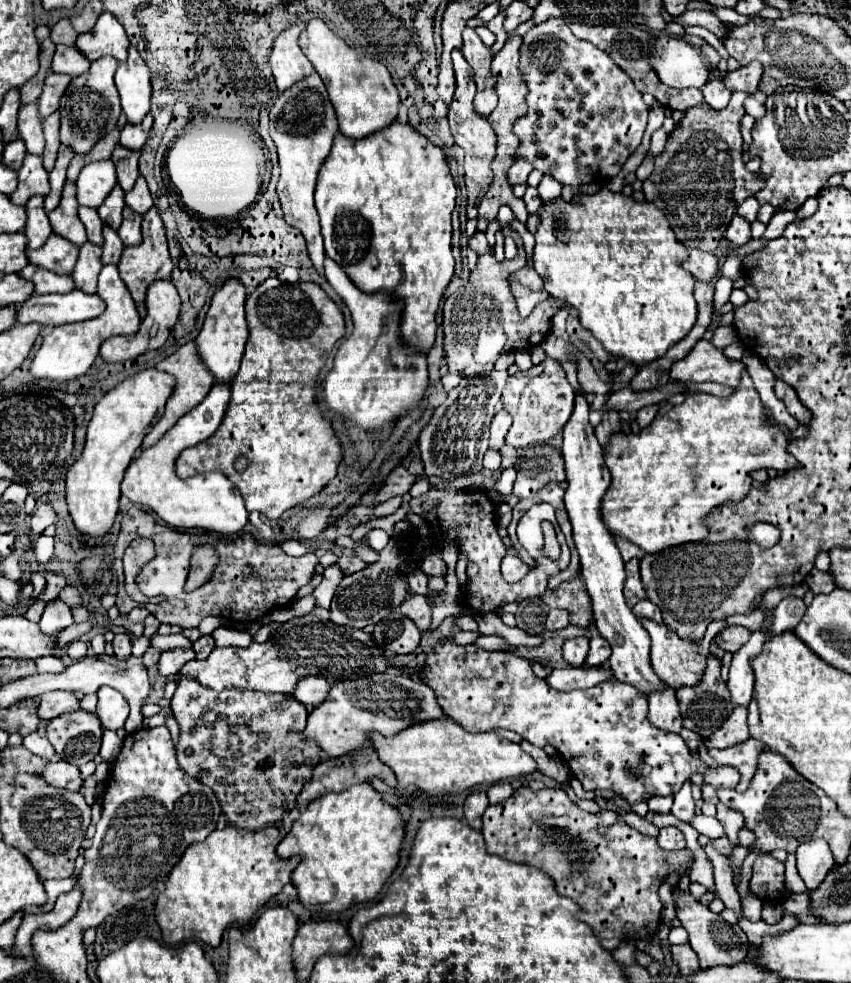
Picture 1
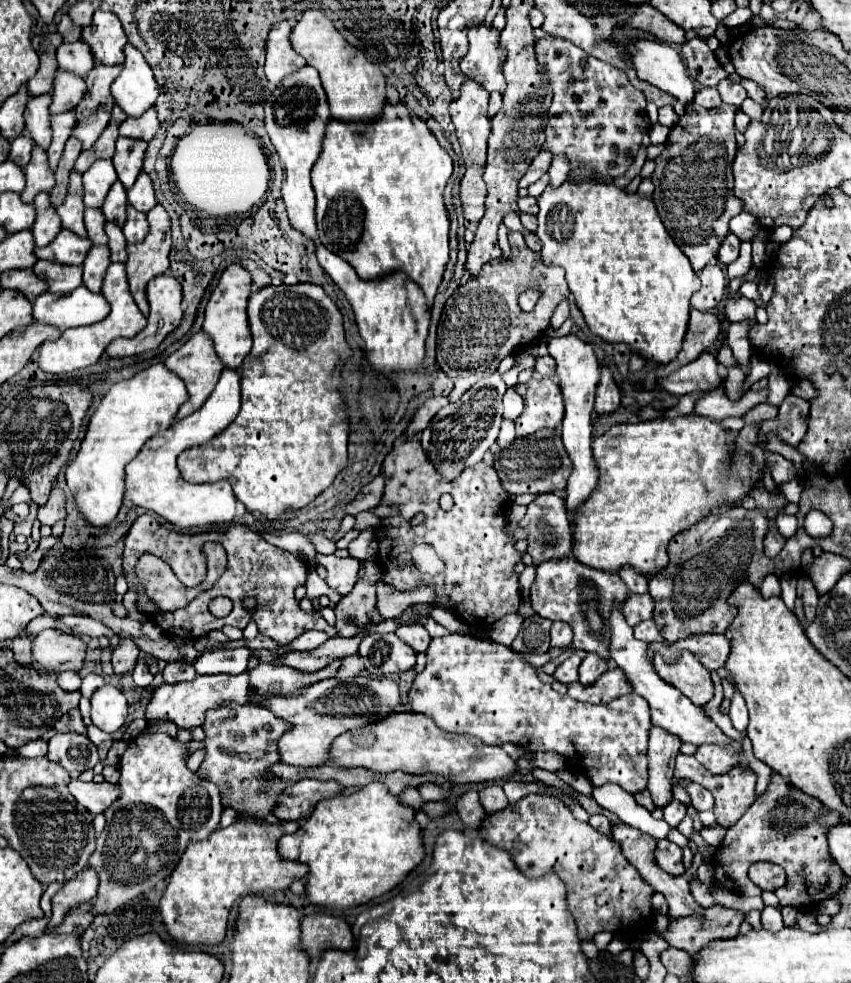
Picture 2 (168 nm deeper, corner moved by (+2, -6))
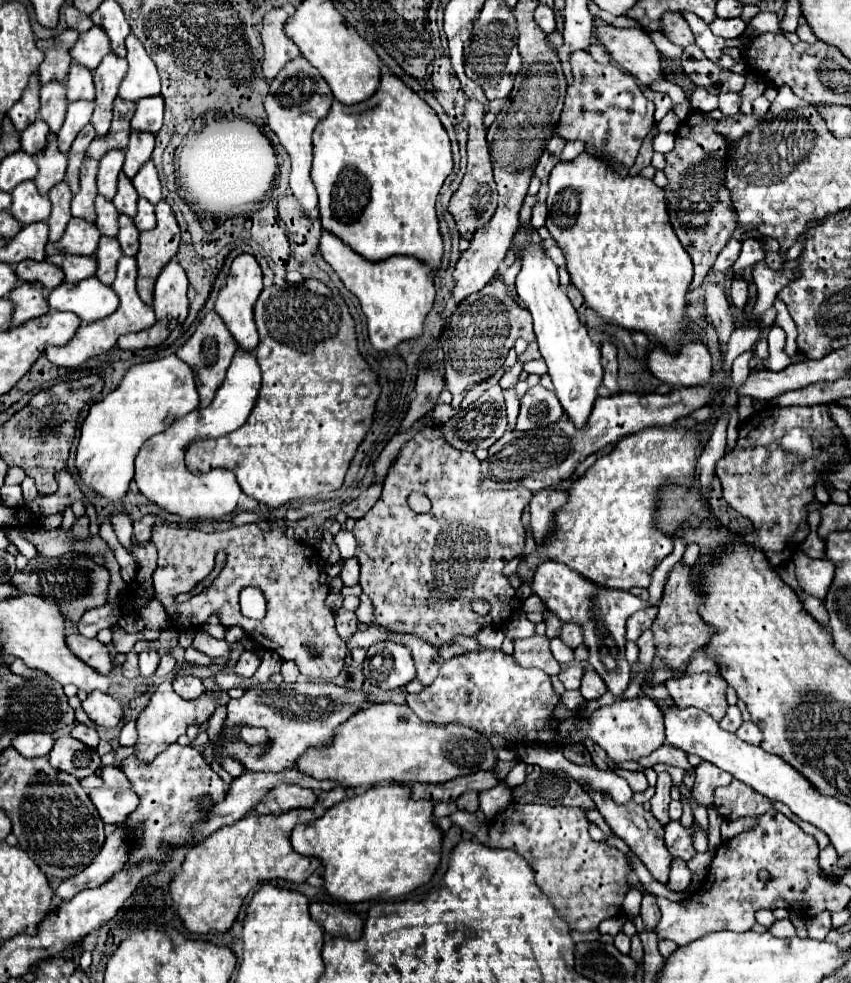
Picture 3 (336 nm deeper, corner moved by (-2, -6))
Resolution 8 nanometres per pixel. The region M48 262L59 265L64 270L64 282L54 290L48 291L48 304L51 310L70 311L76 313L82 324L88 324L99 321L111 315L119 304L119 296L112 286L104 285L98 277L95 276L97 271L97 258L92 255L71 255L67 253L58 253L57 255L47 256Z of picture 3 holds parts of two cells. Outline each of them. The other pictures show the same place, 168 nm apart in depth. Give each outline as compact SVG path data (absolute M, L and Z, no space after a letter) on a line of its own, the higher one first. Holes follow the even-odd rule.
M58 253L57 255L47 256L48 262L59 265L64 270L64 282L78 284L83 279L93 277L97 271L97 258L92 255L71 255Z
M88 277L78 284L62 282L48 291L51 310L76 313L82 324L99 321L111 315L119 304L112 286L104 285L98 277Z

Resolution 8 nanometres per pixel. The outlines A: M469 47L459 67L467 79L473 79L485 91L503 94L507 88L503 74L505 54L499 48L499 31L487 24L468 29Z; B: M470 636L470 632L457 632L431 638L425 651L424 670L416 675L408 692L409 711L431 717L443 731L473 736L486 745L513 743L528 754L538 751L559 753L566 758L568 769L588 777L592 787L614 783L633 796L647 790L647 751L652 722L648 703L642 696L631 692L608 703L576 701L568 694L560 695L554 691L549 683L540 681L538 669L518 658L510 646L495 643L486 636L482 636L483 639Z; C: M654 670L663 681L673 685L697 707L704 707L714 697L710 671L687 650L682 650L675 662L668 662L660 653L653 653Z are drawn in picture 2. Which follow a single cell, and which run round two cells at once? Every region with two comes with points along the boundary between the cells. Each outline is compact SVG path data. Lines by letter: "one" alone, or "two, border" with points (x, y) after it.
A: one
B: one
C: one

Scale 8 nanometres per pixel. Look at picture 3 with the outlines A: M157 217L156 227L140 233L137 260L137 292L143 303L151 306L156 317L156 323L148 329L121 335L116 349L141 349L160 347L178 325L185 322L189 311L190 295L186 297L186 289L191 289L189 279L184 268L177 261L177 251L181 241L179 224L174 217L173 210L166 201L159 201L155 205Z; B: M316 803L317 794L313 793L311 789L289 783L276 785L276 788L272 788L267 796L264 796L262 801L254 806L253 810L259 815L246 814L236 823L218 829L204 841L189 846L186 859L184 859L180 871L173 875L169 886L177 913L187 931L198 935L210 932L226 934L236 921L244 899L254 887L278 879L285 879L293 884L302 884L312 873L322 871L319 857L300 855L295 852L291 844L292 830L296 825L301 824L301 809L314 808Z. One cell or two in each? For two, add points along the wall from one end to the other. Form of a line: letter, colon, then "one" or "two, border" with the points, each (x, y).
A: two, border (175, 257), (157, 275), (151, 305)
B: two, border (300, 809), (293, 808), (278, 814), (268, 813), (259, 815)

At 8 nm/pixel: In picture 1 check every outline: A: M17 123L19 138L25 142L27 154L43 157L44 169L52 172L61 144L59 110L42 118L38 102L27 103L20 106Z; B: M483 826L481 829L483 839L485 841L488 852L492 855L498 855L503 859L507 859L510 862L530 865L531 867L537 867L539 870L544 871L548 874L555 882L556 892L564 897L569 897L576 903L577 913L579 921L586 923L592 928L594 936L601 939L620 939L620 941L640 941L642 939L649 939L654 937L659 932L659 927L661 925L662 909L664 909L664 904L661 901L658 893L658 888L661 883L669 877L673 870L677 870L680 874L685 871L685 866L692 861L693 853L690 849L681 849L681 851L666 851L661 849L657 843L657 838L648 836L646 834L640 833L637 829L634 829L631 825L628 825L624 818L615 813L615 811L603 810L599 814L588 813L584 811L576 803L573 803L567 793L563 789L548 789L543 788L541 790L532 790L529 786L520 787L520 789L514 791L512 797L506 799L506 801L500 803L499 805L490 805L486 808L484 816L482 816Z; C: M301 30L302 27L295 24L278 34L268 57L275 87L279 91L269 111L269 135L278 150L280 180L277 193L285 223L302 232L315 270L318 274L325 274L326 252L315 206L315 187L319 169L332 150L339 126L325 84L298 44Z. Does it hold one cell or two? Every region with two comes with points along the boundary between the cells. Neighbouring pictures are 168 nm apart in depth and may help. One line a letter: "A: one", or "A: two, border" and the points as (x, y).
A: two, border (43, 118), (44, 148), (42, 155)
B: one
C: two, border (314, 71), (296, 81), (279, 92)

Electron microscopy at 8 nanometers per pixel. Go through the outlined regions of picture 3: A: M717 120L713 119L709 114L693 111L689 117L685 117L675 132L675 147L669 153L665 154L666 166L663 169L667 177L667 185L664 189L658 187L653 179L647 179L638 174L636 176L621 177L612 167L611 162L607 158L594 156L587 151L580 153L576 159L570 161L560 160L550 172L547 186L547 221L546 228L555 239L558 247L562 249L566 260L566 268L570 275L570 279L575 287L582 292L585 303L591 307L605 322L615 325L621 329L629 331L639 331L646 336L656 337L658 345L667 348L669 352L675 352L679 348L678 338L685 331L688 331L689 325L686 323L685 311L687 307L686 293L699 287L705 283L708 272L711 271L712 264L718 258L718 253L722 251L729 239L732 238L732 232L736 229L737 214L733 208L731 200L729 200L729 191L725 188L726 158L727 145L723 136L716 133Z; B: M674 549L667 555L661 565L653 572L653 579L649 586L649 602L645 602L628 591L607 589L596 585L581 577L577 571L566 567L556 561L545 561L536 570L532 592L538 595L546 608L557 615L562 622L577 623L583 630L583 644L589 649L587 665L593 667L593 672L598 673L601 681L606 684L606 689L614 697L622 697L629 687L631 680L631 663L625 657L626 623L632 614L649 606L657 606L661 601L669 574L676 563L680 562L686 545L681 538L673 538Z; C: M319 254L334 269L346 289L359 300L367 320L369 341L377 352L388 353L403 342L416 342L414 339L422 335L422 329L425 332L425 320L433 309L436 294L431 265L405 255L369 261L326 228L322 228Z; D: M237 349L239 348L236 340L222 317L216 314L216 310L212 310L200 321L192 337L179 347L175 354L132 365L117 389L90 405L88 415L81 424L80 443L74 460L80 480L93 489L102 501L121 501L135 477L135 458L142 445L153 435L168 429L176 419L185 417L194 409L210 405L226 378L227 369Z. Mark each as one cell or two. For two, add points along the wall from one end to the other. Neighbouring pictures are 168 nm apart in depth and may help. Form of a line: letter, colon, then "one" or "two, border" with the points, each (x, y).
A: two, border (663, 189), (671, 227), (691, 260), (692, 278), (688, 285), (689, 289)
B: one
C: one
D: two, border (174, 354), (183, 360), (194, 373), (199, 407)

